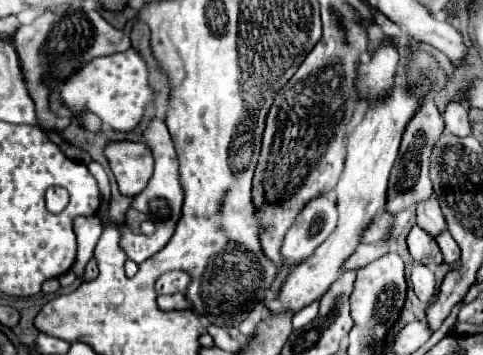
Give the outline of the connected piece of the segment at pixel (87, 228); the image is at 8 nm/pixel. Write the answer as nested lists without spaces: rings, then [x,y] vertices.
[[[91,216],[91,218],[77,218],[75,220],[75,234],[77,234],[77,244],[79,244],[79,250],[77,250],[77,262],[73,264],[73,272],[77,274],[77,278],[83,280],[83,274],[85,274],[85,264],[93,258],[93,250],[95,250],[95,244],[101,236],[101,222],[97,216]]]

